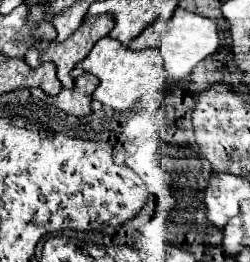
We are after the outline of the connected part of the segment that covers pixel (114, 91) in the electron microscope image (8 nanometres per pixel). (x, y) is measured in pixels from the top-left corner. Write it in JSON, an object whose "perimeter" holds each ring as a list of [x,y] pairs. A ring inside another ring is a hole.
{"perimeter":[[[110,36],[100,38],[90,50],[90,54],[84,60],[80,60],[78,68],[94,74],[100,80],[92,98],[100,100],[104,106],[110,106],[114,110],[132,108],[148,90],[162,90],[166,82],[166,70],[162,68],[162,58],[158,48],[130,50],[118,44],[118,40],[110,40]]]}

